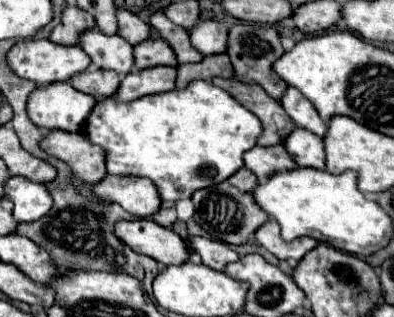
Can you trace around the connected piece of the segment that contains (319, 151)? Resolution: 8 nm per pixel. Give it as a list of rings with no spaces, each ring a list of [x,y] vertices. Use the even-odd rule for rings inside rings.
[[[295,129],[291,137],[285,141],[285,149],[295,159],[299,167],[313,167],[325,169],[325,153],[323,153],[323,139],[313,135],[307,129]]]

